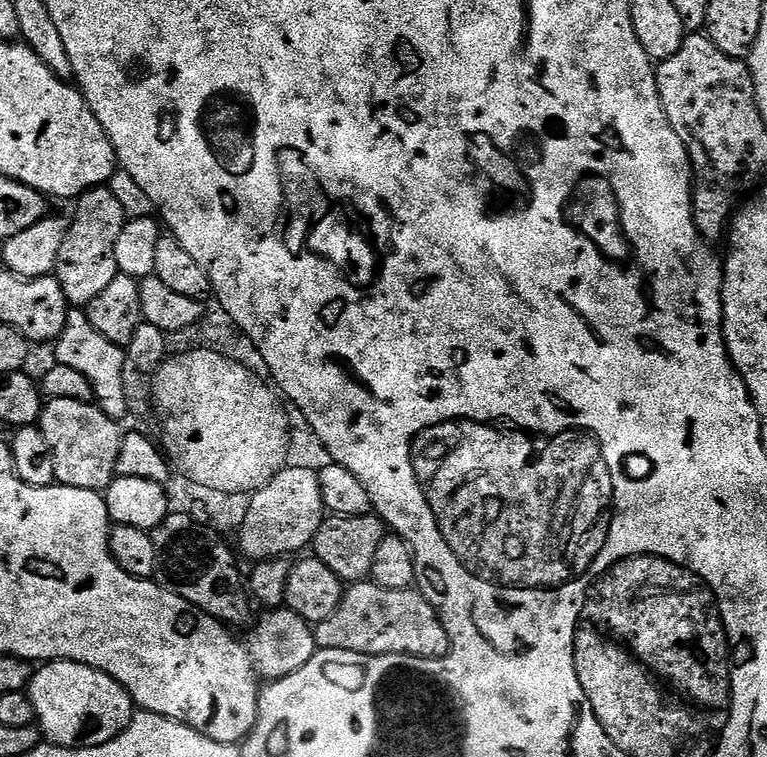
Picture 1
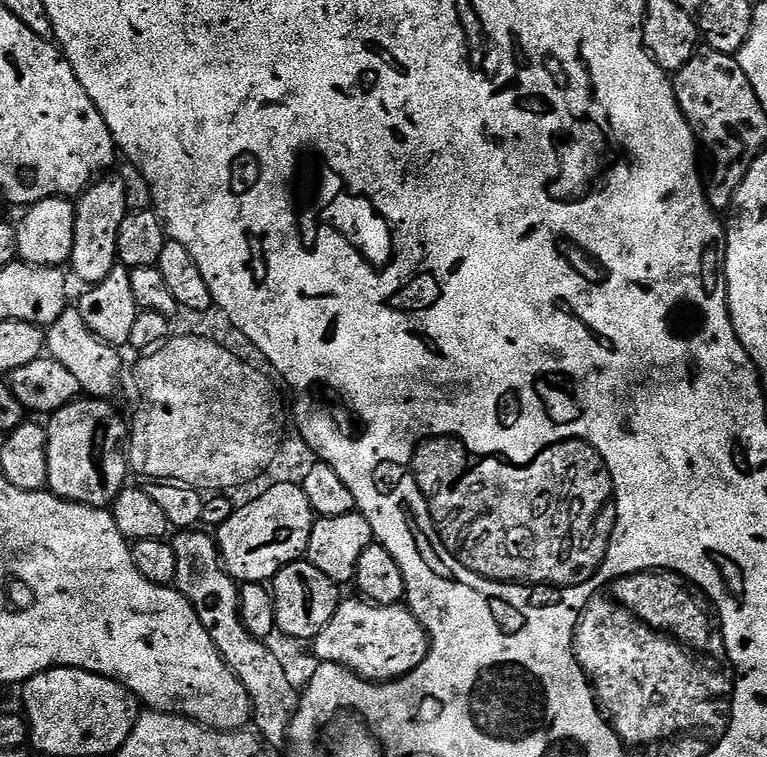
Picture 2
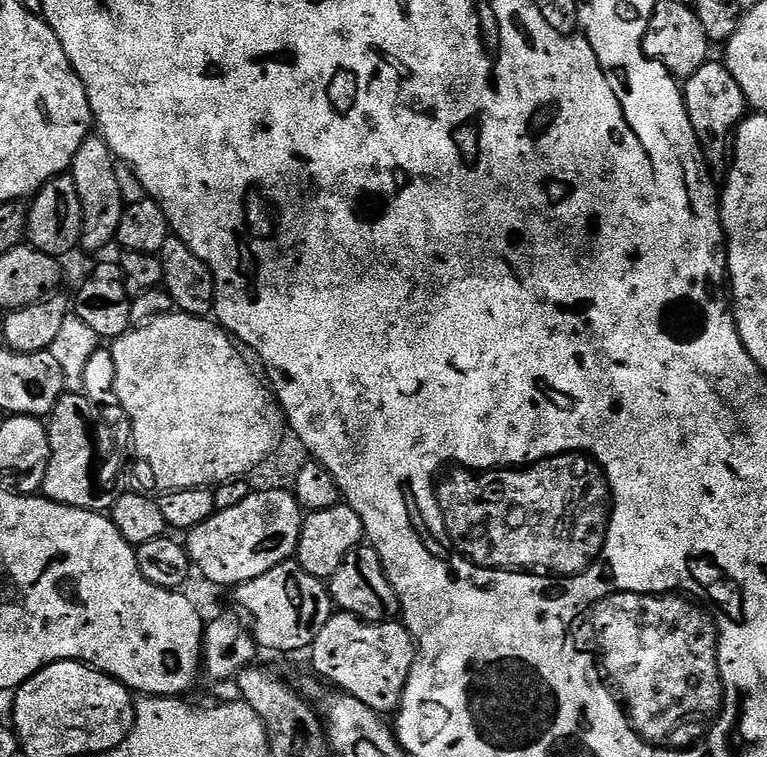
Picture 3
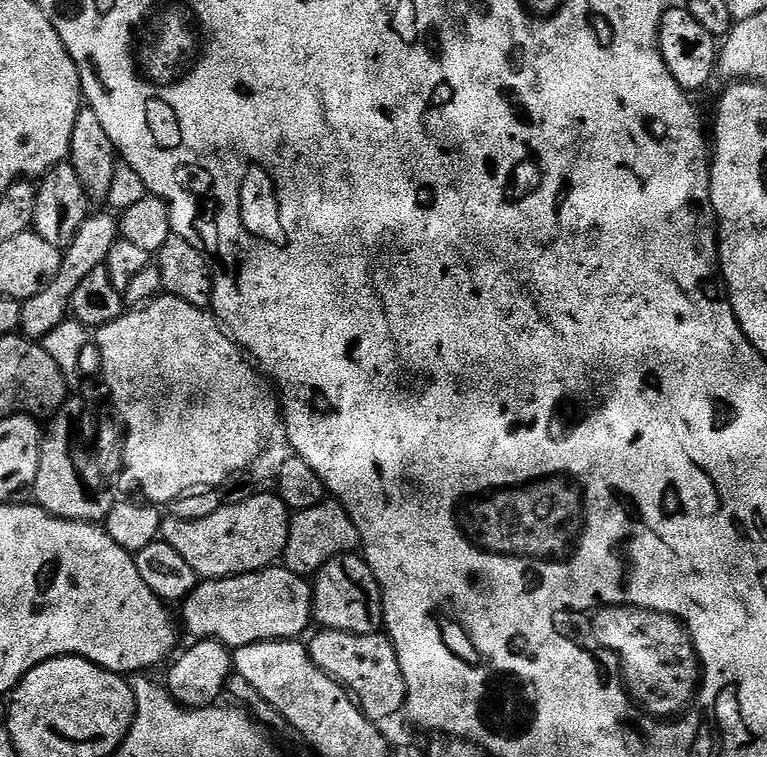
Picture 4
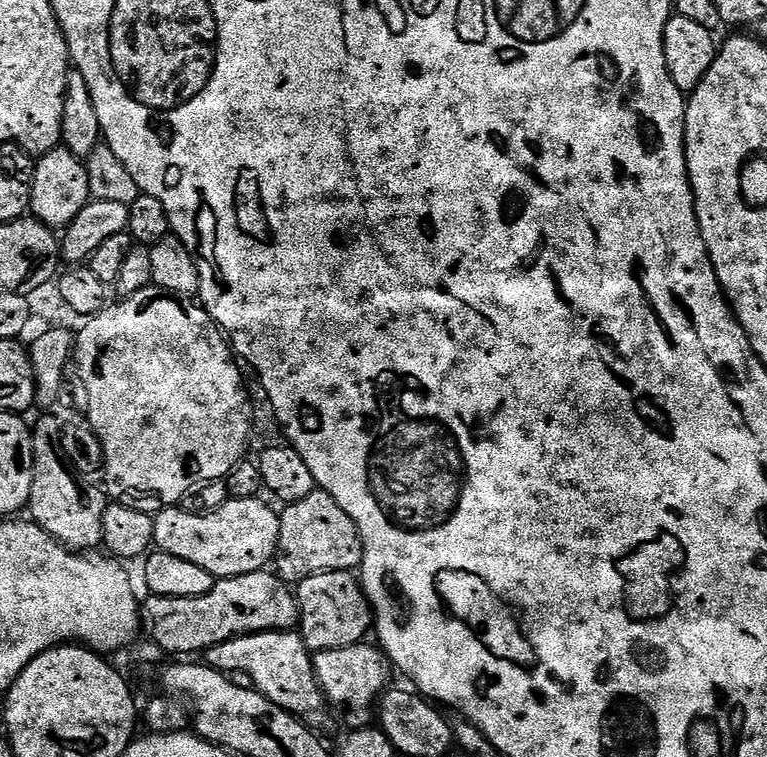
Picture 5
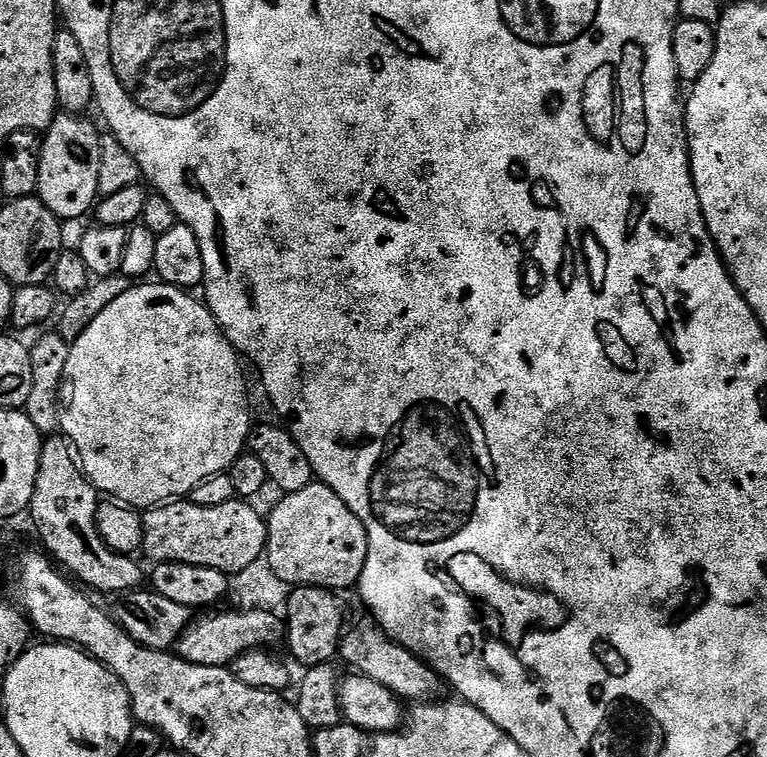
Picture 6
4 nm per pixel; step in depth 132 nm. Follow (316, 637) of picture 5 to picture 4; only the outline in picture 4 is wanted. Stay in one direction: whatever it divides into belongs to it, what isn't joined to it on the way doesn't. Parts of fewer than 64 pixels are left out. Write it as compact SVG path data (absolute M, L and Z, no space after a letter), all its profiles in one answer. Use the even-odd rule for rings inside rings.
M355 551L330 558L314 577L312 589L314 620L321 629L329 628L350 634L377 634L384 628L384 599L367 560Z

